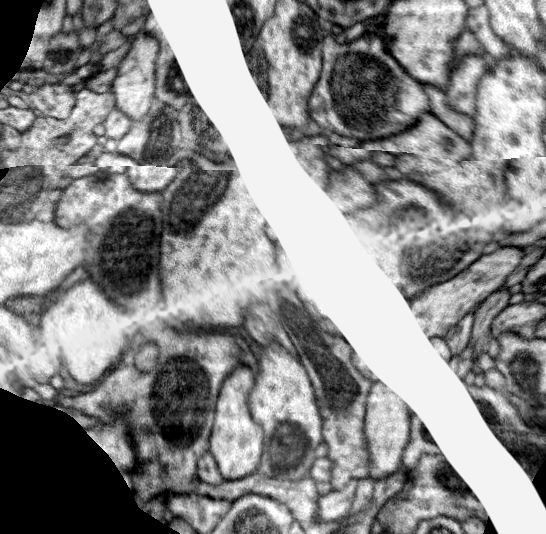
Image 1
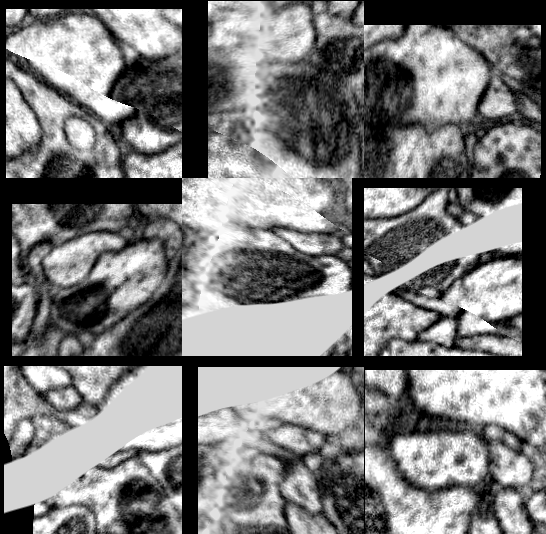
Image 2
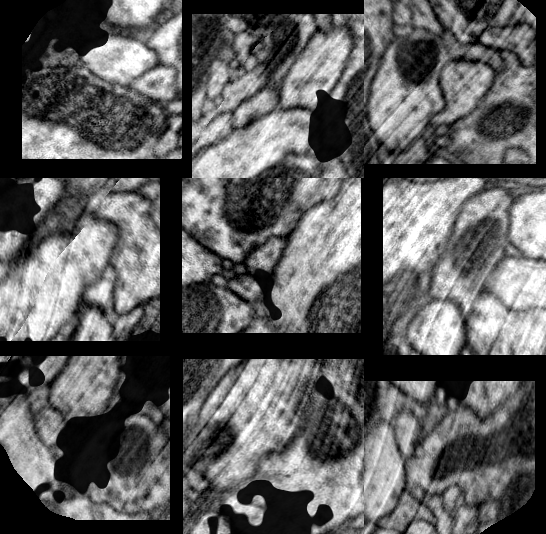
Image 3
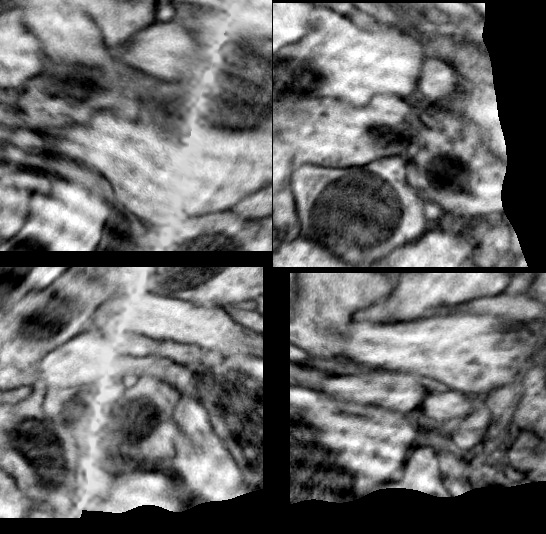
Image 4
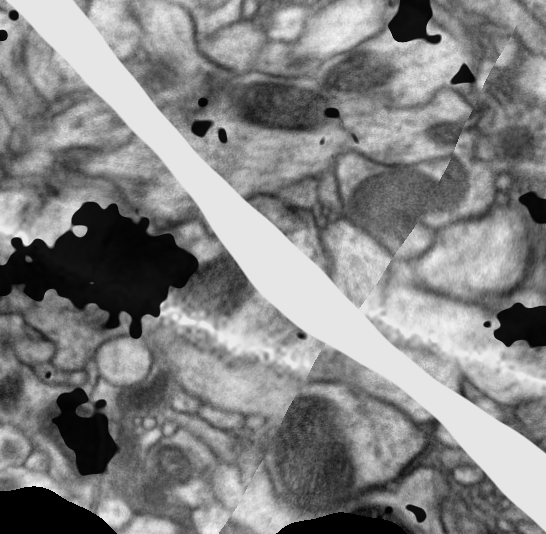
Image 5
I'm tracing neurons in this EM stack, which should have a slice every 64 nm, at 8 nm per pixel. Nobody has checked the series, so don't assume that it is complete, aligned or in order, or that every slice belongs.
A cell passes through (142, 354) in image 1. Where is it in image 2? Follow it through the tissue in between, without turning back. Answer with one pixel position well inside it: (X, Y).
(83, 138)

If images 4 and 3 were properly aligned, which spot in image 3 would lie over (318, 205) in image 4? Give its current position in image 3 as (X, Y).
(215, 304)

